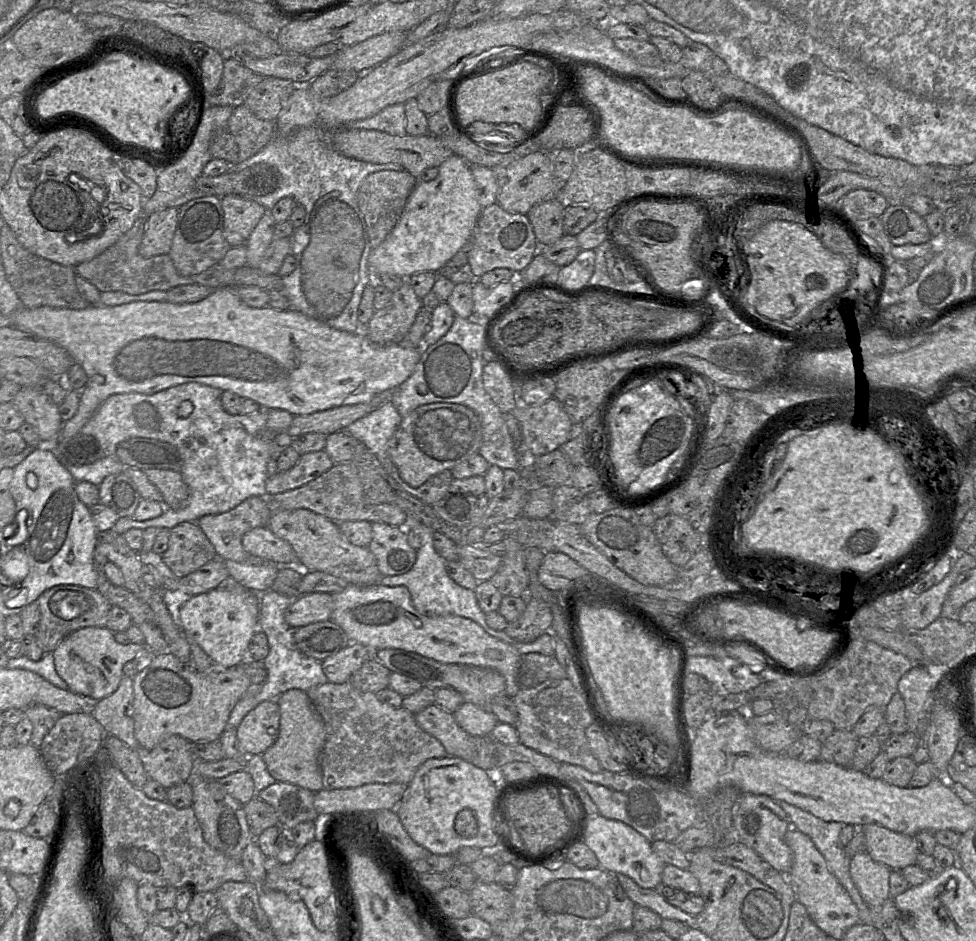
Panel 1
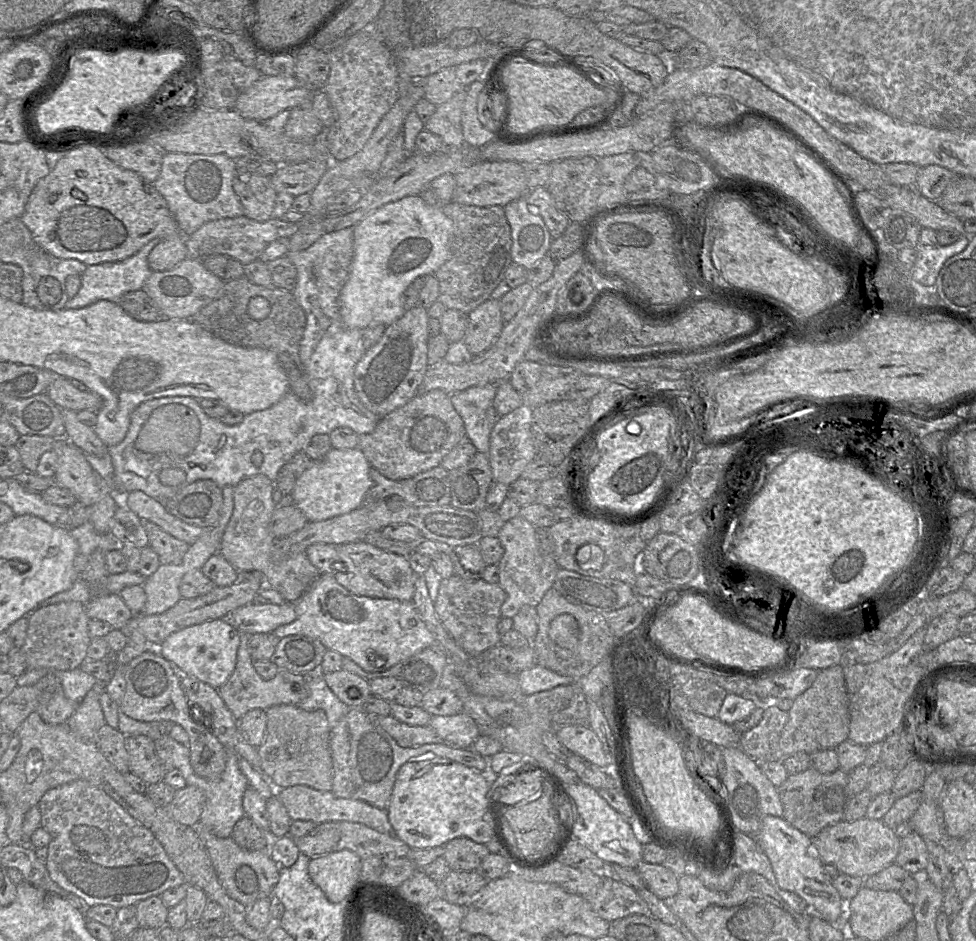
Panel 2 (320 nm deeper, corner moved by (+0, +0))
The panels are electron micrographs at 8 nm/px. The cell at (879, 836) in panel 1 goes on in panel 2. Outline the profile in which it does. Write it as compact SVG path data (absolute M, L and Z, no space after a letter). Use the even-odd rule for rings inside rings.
M867 817L854 821L841 820L810 838L812 850L823 864L832 864L840 873L860 879L874 875L894 863L900 848L900 831L890 828L882 820Z

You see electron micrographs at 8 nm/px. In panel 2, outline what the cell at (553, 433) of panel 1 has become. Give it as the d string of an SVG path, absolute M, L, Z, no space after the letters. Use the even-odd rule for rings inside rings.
M522 404L512 412L498 417L490 434L488 460L494 482L509 486L519 477L536 457L534 436L532 434L532 408Z

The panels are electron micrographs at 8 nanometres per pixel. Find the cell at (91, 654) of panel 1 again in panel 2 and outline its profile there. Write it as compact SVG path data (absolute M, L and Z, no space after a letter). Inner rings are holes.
M215 619L184 628L169 635L157 647L180 674L189 674L218 689L233 673L240 644L240 633L225 619Z

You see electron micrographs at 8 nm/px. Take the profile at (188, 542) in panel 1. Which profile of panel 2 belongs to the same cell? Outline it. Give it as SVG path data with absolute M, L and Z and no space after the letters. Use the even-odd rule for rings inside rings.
M142 520L149 545L159 557L162 565L177 564L184 557L190 545L171 536L156 524Z

